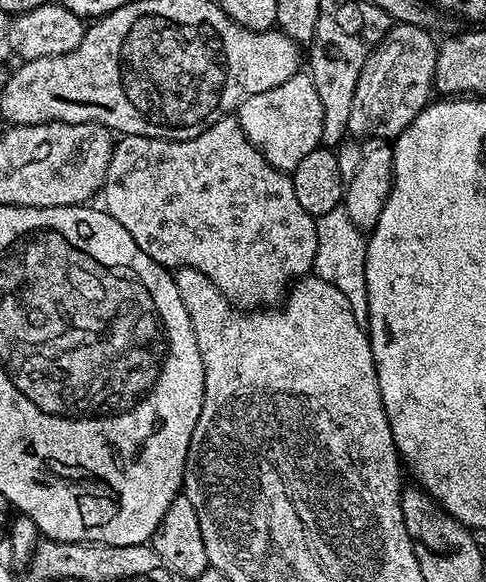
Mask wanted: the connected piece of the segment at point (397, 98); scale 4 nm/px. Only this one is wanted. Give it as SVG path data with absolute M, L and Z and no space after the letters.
M395 23L391 31L377 45L375 52L365 61L361 77L357 79L357 89L353 92L353 106L349 113L348 132L360 140L386 139L394 141L427 106L433 95L435 66L439 48L432 32L420 27L410 27L404 23Z

